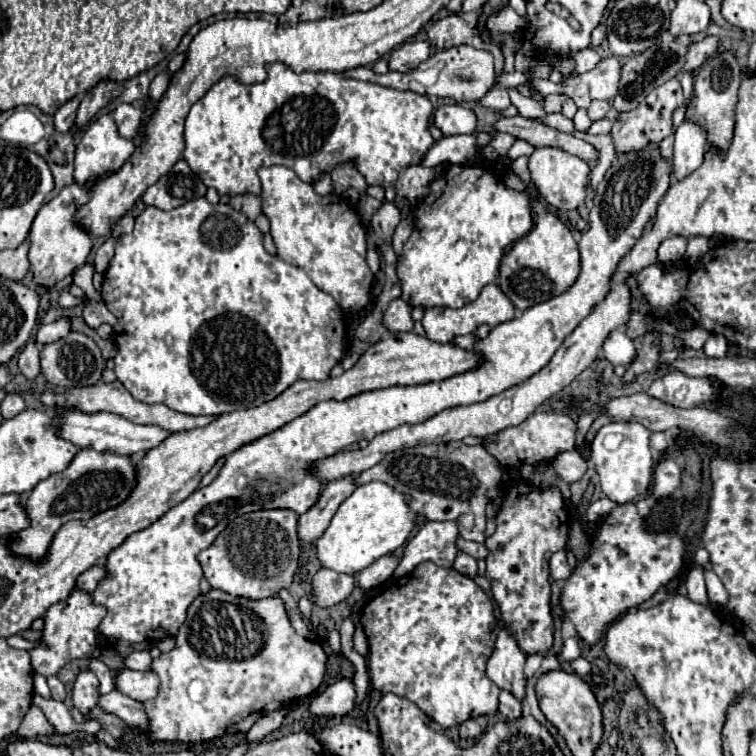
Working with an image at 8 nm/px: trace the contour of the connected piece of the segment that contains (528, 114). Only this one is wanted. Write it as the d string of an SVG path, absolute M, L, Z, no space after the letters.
M510 88L508 94L510 94L512 104L518 108L518 112L520 112L524 118L536 118L536 116L544 116L544 114L546 114L546 112L542 110L542 106L540 106L534 98L522 96L516 88Z

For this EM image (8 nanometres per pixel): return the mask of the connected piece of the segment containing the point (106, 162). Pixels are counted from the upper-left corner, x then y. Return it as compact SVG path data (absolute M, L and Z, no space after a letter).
M104 114L96 118L80 136L76 144L76 158L74 158L74 180L78 184L84 184L90 176L108 176L110 172L116 172L122 168L126 158L134 152L134 142L120 138L116 124L110 114Z

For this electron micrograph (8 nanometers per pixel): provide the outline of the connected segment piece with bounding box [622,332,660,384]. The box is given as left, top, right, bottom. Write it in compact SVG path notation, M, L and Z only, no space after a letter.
M646 332L644 336L636 338L634 340L636 344L636 360L628 366L622 382L624 384L630 384L634 382L640 374L648 372L648 370L654 370L656 368L656 362L658 362L658 354L660 354L660 340L658 340L658 334L656 332Z

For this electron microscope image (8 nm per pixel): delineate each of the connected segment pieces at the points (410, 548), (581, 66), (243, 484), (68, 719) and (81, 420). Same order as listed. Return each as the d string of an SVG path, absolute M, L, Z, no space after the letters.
M426 522L416 530L416 534L408 540L404 556L394 570L394 578L402 578L410 574L420 562L434 562L442 568L452 568L452 562L458 554L456 550L458 522Z
M586 48L582 52L576 52L572 54L574 62L576 62L576 74L582 74L582 72L588 72L590 68L594 68L602 58L592 50L592 48Z
M646 144L646 148L638 152L618 154L594 192L594 206L588 216L590 228L582 232L578 242L580 274L576 282L560 296L530 306L514 320L494 326L484 340L478 340L474 350L478 350L484 360L476 370L442 382L390 386L362 392L342 402L320 402L286 426L232 452L210 486L192 492L152 526L130 534L108 554L108 578L104 578L92 594L96 604L108 608L98 632L114 642L114 648L122 656L132 652L134 642L158 642L166 636L176 636L186 620L188 606L200 594L198 582L202 578L202 566L196 556L216 540L228 522L246 512L266 508L290 508L302 514L318 502L324 488L324 482L314 472L318 460L330 458L366 436L376 436L402 424L424 422L444 408L484 402L540 372L562 346L562 340L610 292L612 276L622 256L630 252L644 234L646 224L656 216L656 208L670 188L670 180L670 160L662 158L658 144Z
M34 694L34 700L32 700L48 718L48 722L56 728L58 734L70 734L70 732L76 732L80 730L80 724L76 724L68 712L68 708L64 706L64 702L60 700L54 700L54 698L44 698L44 696L38 696Z
M66 410L62 416L56 416L56 420L62 424L60 436L64 440L70 440L78 448L92 446L98 452L112 452L112 454L128 454L128 456L144 456L148 450L162 444L172 432L158 428L154 424L134 424L118 414L110 412L96 412L96 414L84 414L80 410Z

